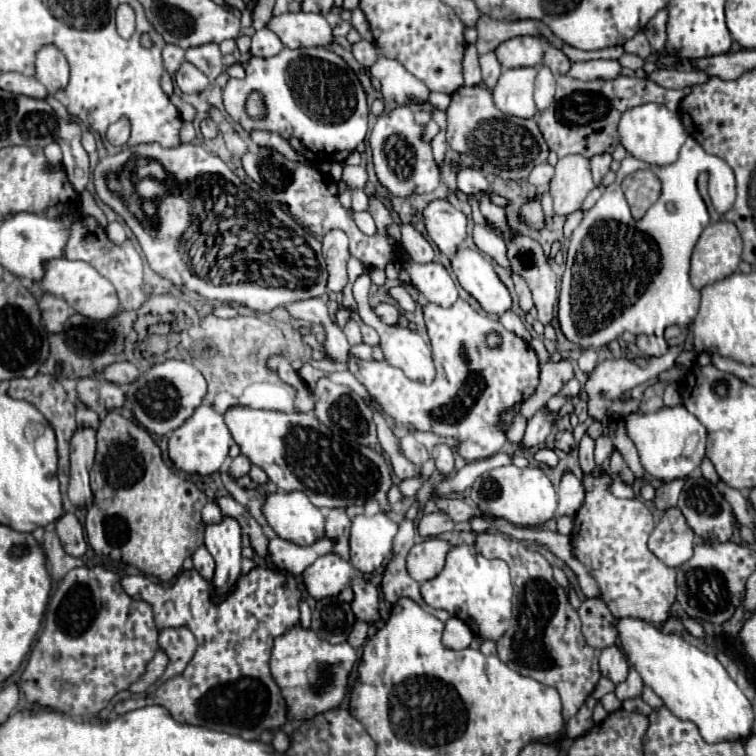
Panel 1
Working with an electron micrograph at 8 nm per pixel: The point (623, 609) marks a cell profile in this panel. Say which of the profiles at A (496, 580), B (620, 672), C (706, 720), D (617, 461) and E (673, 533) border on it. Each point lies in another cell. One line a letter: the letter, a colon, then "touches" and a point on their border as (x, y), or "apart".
A: apart
B: apart
C: touches (640, 618)
D: touches (609, 473)
E: touches (653, 552)

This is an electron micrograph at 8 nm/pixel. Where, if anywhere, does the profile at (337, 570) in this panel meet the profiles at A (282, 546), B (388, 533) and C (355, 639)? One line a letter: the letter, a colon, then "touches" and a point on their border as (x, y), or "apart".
A: touches (313, 562)
B: touches (352, 566)
C: apart

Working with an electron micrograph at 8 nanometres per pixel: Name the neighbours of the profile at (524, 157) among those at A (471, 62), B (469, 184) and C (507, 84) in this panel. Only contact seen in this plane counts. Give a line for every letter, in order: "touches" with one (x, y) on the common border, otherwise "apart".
A: touches (473, 86)
B: touches (479, 170)
C: touches (494, 102)

